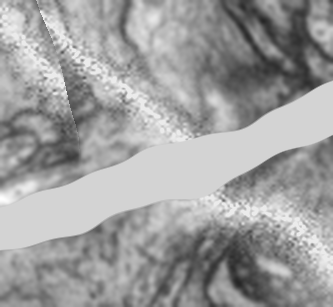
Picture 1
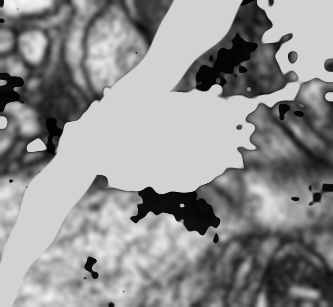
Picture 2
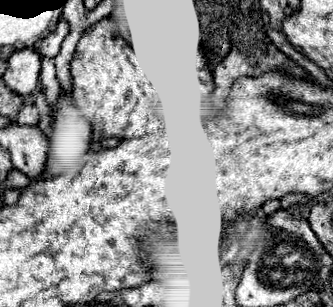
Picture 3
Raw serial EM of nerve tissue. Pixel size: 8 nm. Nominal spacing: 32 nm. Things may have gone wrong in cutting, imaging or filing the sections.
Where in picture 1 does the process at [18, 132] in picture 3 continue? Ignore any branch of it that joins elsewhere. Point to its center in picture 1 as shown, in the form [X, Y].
[26, 124]

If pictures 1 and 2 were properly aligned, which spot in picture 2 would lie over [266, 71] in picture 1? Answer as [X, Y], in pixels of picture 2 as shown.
[318, 173]

